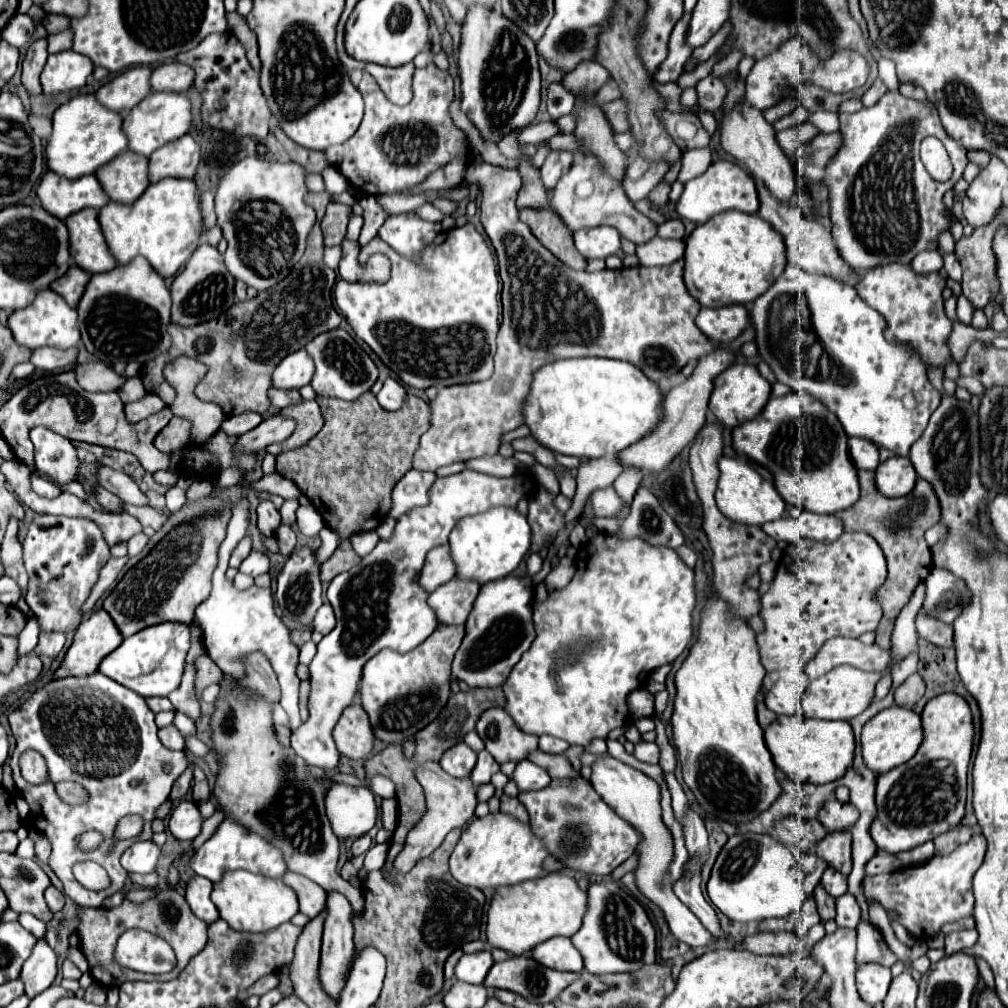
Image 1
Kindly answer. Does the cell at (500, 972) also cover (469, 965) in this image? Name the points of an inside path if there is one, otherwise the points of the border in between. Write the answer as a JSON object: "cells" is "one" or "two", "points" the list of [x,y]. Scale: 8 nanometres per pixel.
{"cells":"two","points":[[483,984],[483,981],[485,980],[487,973],[489,973],[491,967],[496,963]]}

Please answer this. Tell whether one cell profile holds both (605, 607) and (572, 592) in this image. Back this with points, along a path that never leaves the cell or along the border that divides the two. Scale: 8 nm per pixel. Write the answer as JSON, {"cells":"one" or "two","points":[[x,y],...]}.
{"cells":"one","points":[[589,599]]}

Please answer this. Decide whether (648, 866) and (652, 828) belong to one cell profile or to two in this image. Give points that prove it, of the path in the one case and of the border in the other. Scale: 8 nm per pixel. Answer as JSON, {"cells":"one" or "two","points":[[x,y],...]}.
{"cells":"one","points":[[655,847]]}

